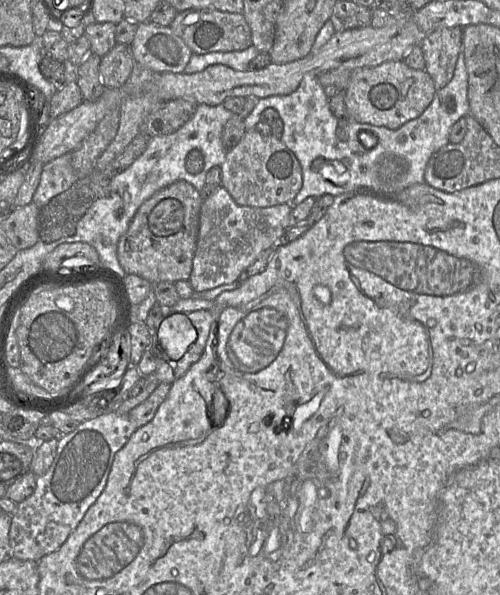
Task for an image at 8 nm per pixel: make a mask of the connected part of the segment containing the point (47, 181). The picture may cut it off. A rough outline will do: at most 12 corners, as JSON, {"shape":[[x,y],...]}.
{"shape":[[71,153],[43,165],[32,202],[41,208],[77,180]]}

